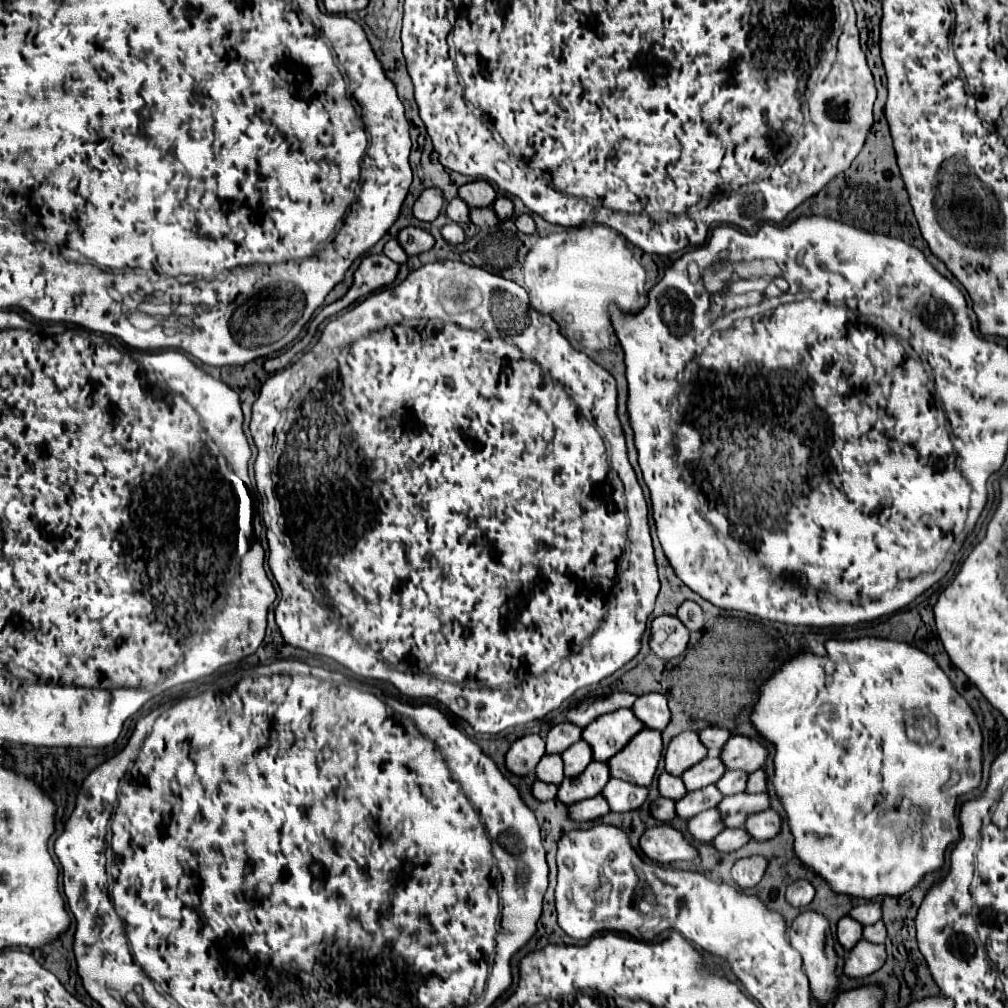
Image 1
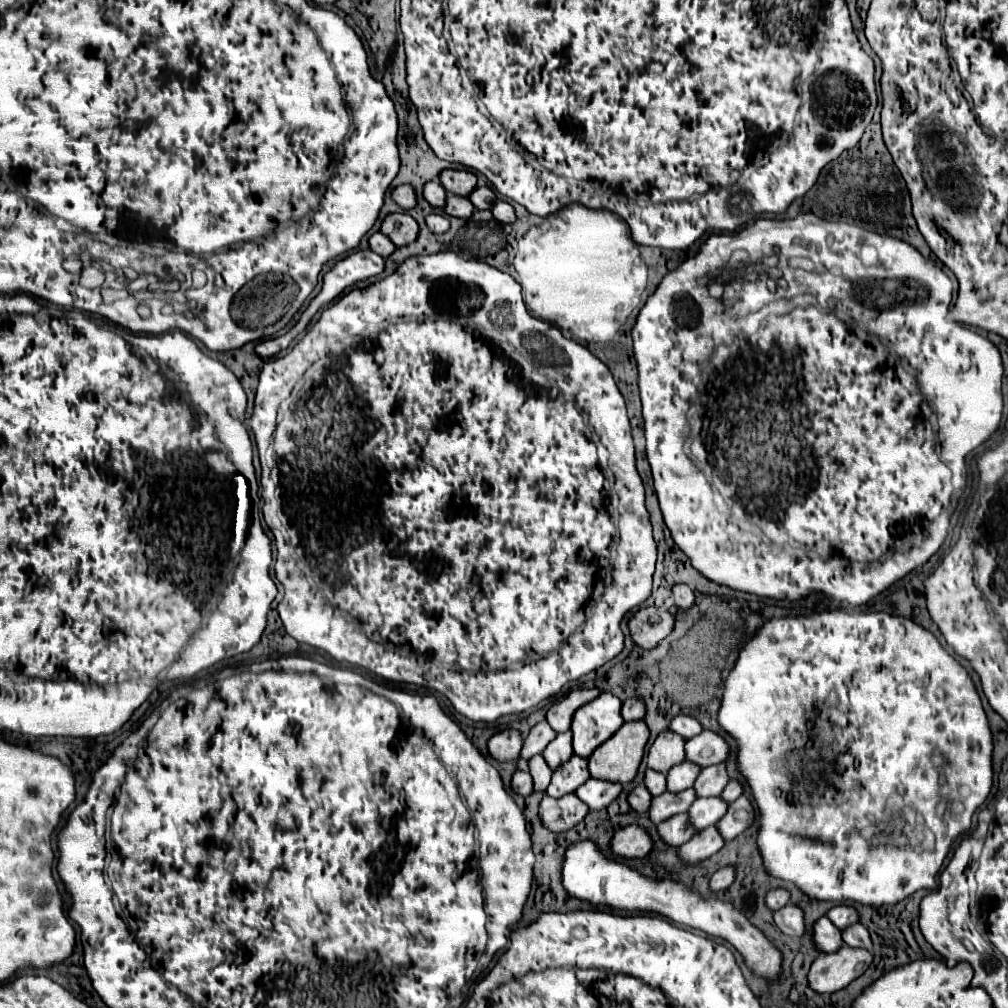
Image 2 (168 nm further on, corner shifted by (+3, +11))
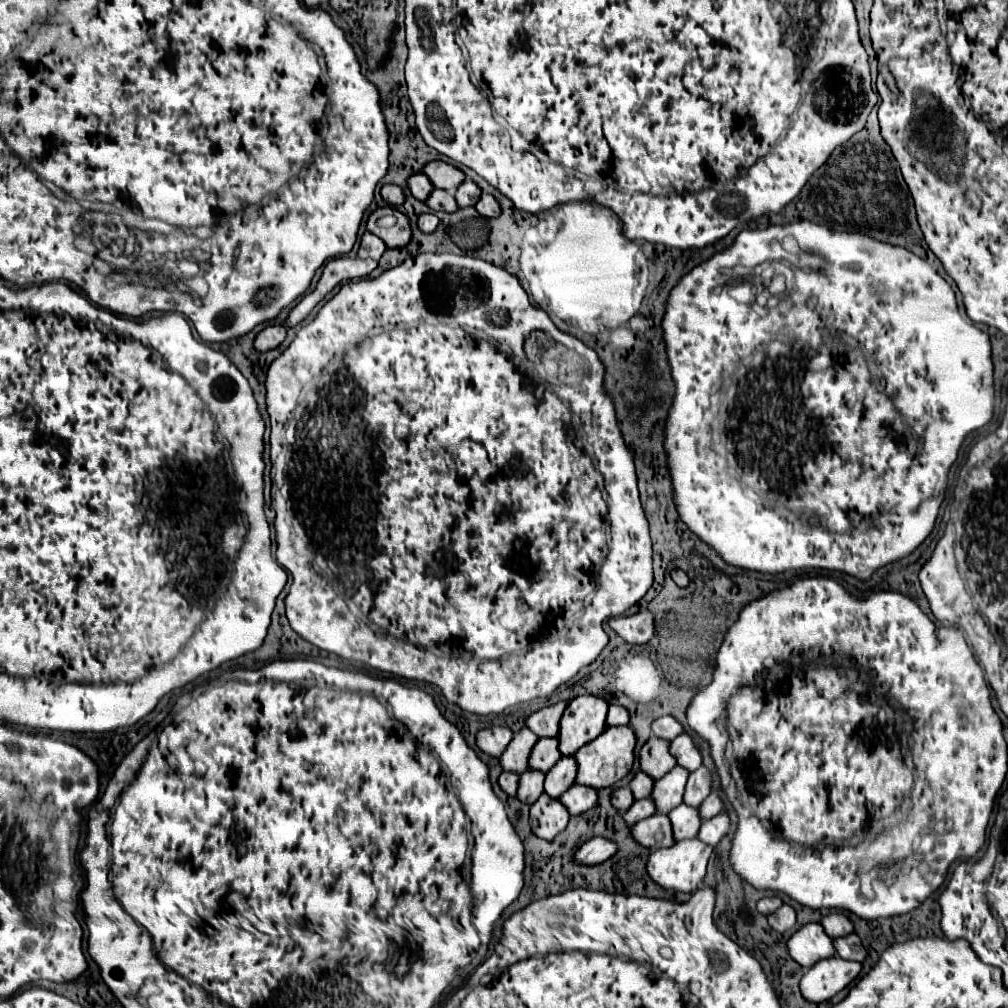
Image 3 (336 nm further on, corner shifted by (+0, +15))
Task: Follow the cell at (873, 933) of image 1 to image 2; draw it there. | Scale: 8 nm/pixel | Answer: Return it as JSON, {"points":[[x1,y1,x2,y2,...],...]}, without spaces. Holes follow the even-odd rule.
{"points":[[852,924,850,928,846,928,842,932,842,938,844,938,844,944,852,946,852,948,866,948,866,950,872,950,872,940,870,940,870,932,866,932,866,926,864,924]]}

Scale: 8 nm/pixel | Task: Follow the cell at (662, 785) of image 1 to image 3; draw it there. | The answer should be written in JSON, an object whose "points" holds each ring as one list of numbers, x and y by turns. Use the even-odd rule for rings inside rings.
{"points":[[637,772,637,774,633,776,633,780,631,780,629,786,631,786,633,798,635,798,635,800,641,800,641,798,649,798,649,794,651,794,651,790,653,790,653,780,651,780,647,774]]}

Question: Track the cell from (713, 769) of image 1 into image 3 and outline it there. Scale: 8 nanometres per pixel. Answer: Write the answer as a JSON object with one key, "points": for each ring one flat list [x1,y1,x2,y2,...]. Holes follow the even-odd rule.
{"points":[[675,766,671,772,667,772,661,780,653,784,651,800,655,804,657,814,669,814,675,806,683,802,683,790,687,782,689,772,681,766]]}

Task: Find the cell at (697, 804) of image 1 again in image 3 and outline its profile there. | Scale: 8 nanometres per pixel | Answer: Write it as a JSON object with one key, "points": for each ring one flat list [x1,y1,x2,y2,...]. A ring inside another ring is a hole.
{"points":[[645,798,645,800,637,800,637,802,635,802,627,812,623,812,621,816,623,816,623,820,625,820,627,826,633,826,633,824,637,824,639,820,649,818,649,816,653,816,653,814,655,814,653,802,651,802,651,798]]}

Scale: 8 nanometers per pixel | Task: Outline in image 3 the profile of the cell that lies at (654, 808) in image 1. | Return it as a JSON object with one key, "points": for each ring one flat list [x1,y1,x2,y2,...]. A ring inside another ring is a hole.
{"points":[[617,788,613,794,611,794,611,804,613,808,617,808,619,812,625,812,631,804,633,804,633,794,629,788]]}

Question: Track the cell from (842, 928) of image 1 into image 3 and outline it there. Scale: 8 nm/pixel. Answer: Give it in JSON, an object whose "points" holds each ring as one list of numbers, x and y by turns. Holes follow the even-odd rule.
{"points":[[805,924,787,940,787,952,801,968,811,968,819,960,835,954,831,938,823,932,821,924]]}

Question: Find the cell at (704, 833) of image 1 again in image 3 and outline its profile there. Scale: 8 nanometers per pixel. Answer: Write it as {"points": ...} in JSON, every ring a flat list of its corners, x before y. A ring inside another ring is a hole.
{"points":[[653,814,631,826,631,836,645,848,665,848,673,844,671,822,663,814]]}

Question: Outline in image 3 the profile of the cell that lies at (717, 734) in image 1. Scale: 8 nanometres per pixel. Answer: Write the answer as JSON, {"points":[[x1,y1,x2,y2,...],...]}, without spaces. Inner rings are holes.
{"points":[[661,716,661,718,653,720,651,730,653,730,653,736,657,736,657,738,673,740,675,736,679,736,683,732,683,726,673,716]]}

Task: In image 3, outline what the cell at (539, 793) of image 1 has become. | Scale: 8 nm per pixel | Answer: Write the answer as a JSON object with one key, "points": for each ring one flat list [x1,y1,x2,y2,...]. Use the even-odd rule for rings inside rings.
{"points":[[501,772,501,776,497,778,497,784,501,786,501,790,507,796,515,796,517,782,519,782,519,774,515,774,515,772]]}

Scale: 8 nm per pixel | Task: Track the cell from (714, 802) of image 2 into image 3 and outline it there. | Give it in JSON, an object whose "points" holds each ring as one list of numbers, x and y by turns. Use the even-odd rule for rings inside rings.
{"points":[[679,804,677,808,673,808,673,812,669,812,669,820,671,820,675,842,685,838,695,838,701,826,697,808,687,808,687,804]]}

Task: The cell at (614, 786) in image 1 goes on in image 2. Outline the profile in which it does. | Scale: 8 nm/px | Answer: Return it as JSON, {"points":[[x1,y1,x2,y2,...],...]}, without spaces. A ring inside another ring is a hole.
{"points":[[586,780,578,790,578,798,584,800,590,810,604,810,606,806,612,804,612,800,616,800,622,792,622,784,614,784,610,780]]}

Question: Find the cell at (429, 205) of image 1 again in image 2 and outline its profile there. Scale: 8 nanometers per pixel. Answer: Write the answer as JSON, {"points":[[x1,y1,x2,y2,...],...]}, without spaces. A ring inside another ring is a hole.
{"points":[[404,184,404,186,398,186,394,188,392,192,392,198,396,200,396,204,404,210,412,210,416,206,416,190,410,186,410,184]]}

